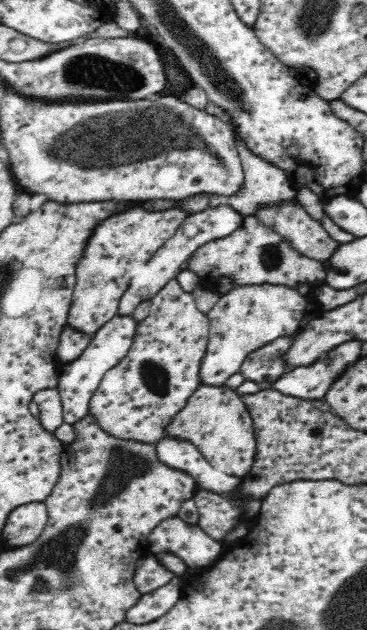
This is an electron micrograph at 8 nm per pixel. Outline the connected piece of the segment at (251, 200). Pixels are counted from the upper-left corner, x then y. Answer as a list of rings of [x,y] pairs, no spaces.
[[[219,106],[214,107],[214,109],[216,110],[214,111],[214,117],[224,122],[225,126],[233,135],[233,142],[240,156],[245,176],[245,189],[241,190],[241,193],[236,194],[234,197],[228,197],[229,205],[240,213],[240,215],[247,216],[252,215],[256,209],[264,204],[273,204],[282,200],[296,199],[296,187],[292,185],[292,181],[288,175],[286,175],[286,172],[282,170],[278,164],[266,160],[266,158],[260,156],[260,154],[256,155],[246,146],[244,138],[242,138],[240,132],[238,132],[238,123],[236,123],[229,111]]]

